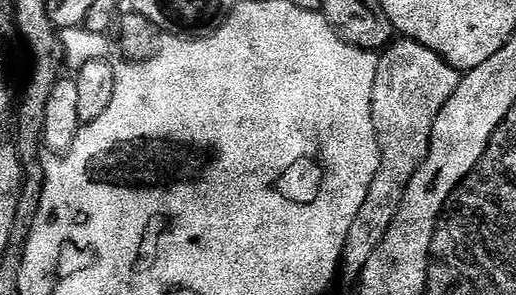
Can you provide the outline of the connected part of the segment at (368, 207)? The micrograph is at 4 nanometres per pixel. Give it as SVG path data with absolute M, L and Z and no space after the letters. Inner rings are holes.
M408 39L394 40L378 56L375 87L371 87L371 119L375 123L381 162L375 179L371 179L367 199L363 199L363 207L359 207L359 215L355 215L355 223L351 223L351 231L347 233L339 266L342 274L360 278L371 255L375 255L387 231L391 231L403 195L415 171L419 171L427 159L435 119L439 119L439 111L443 111L447 99L455 95L461 79L462 74L435 55L435 51Z

